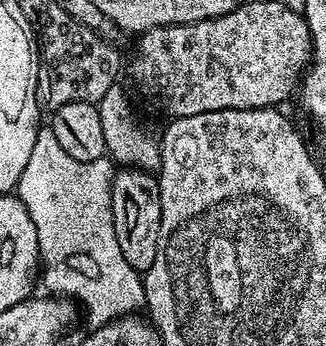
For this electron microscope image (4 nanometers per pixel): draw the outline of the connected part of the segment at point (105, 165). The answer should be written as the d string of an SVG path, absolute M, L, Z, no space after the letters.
M50 127L40 128L37 143L29 154L29 163L21 171L17 186L17 195L37 227L39 260L41 262L41 285L48 294L74 299L81 306L81 313L87 316L90 328L100 329L117 317L125 317L136 312L143 305L143 278L121 255L121 246L117 243L117 231L113 231L113 211L111 210L111 178L113 161L104 155L92 161L78 161L57 143Z

